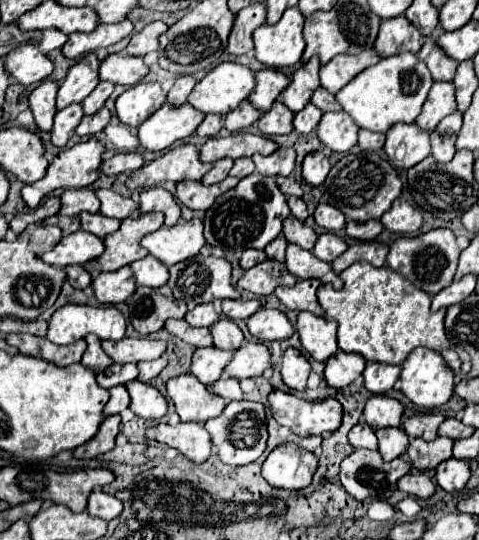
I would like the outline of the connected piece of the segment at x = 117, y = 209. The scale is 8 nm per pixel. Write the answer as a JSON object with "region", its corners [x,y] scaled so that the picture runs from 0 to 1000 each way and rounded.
{"region":[[[203,352],[198,356],[211,370],[211,396],[215,400],[232,400],[232,404],[286,404],[290,393],[290,378],[278,374],[273,367],[261,367],[236,352]]]}

